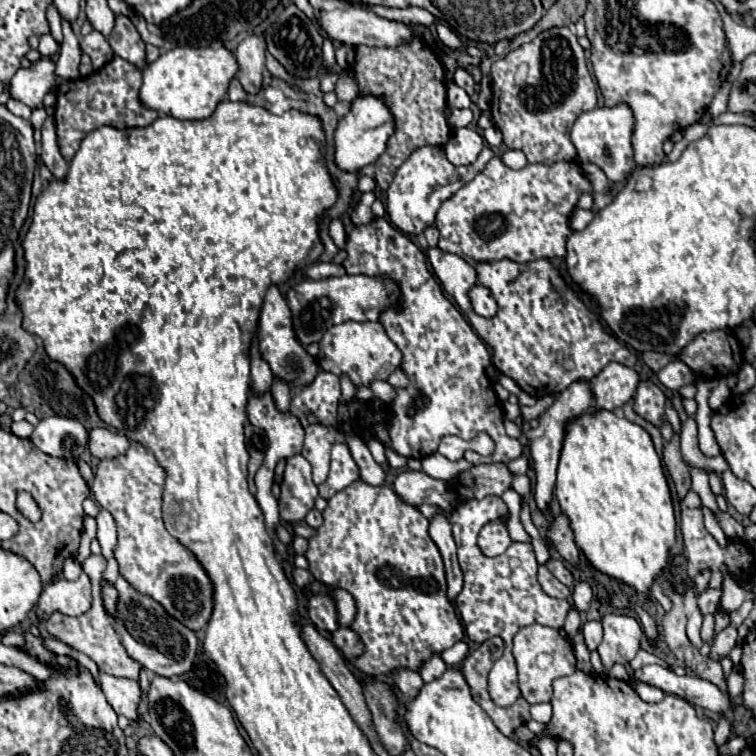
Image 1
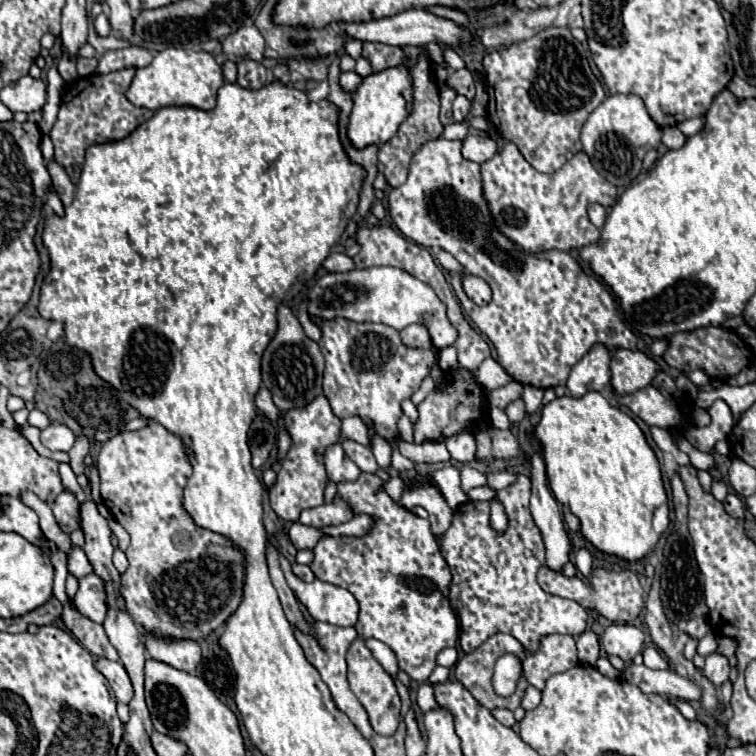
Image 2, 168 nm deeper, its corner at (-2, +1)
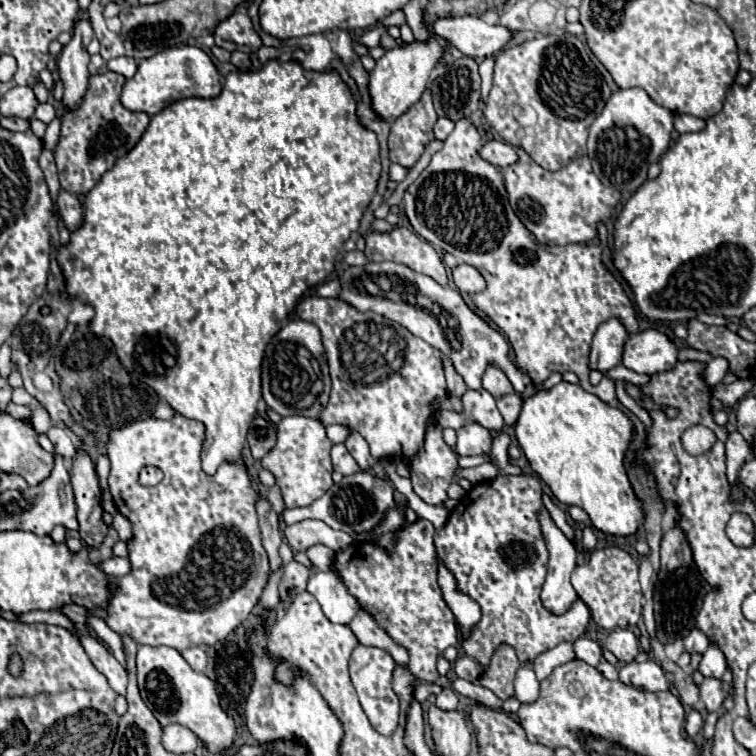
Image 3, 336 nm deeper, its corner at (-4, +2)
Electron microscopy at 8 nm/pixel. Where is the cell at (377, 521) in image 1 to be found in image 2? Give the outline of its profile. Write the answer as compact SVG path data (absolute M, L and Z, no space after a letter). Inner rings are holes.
M363 472L353 482L337 484L337 498L349 504L349 510L359 516L367 514L373 518L373 526L365 536L323 536L313 548L315 560L311 562L313 574L329 584L347 588L359 602L359 622L355 624L359 638L377 638L387 644L399 662L399 668L415 682L427 682L429 674L437 666L435 656L449 646L457 646L459 622L449 604L451 572L439 550L435 536L429 530L429 522L403 508L383 490L383 480L375 474Z

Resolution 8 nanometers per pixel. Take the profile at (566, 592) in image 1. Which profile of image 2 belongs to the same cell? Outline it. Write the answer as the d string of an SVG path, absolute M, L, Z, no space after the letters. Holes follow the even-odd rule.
M541 566L537 572L537 582L545 592L575 600L583 608L595 608L601 616L605 616L607 620L615 623L632 623L624 615L624 602L633 602L633 620L639 616L641 605L644 605L644 589L633 572L607 572L603 568L597 568L595 574L591 576L591 582L585 584L585 580L581 580L581 578L567 578L567 576L563 576L547 566ZM631 582L633 582L633 588L631 588Z

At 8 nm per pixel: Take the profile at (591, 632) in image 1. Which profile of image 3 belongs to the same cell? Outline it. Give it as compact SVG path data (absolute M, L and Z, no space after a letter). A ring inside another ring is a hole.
M579 637L577 641L573 641L573 649L575 649L575 657L597 667L601 661L601 647L591 641L589 637Z

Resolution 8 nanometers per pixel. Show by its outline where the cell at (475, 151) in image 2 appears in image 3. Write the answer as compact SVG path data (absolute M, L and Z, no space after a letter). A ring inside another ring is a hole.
M493 139L485 141L485 147L479 151L479 155L497 167L509 167L519 159L517 149L513 145L503 141L493 141Z

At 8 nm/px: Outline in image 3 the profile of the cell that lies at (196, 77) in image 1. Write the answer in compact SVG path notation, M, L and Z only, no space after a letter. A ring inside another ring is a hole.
M173 47L165 49L149 59L143 59L139 63L137 73L125 81L123 93L121 93L121 105L129 111L143 111L149 117L163 111L167 105L185 99L185 97L217 97L221 93L219 73L215 65L211 63L209 55L203 53L199 47Z

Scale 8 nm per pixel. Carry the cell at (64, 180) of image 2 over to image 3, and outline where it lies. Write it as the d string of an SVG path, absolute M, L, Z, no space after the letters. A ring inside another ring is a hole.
M61 189L59 199L57 199L57 209L59 209L61 217L63 217L63 223L65 223L67 231L75 231L75 229L81 227L83 209L81 209L79 199L73 193L67 193L67 191Z

